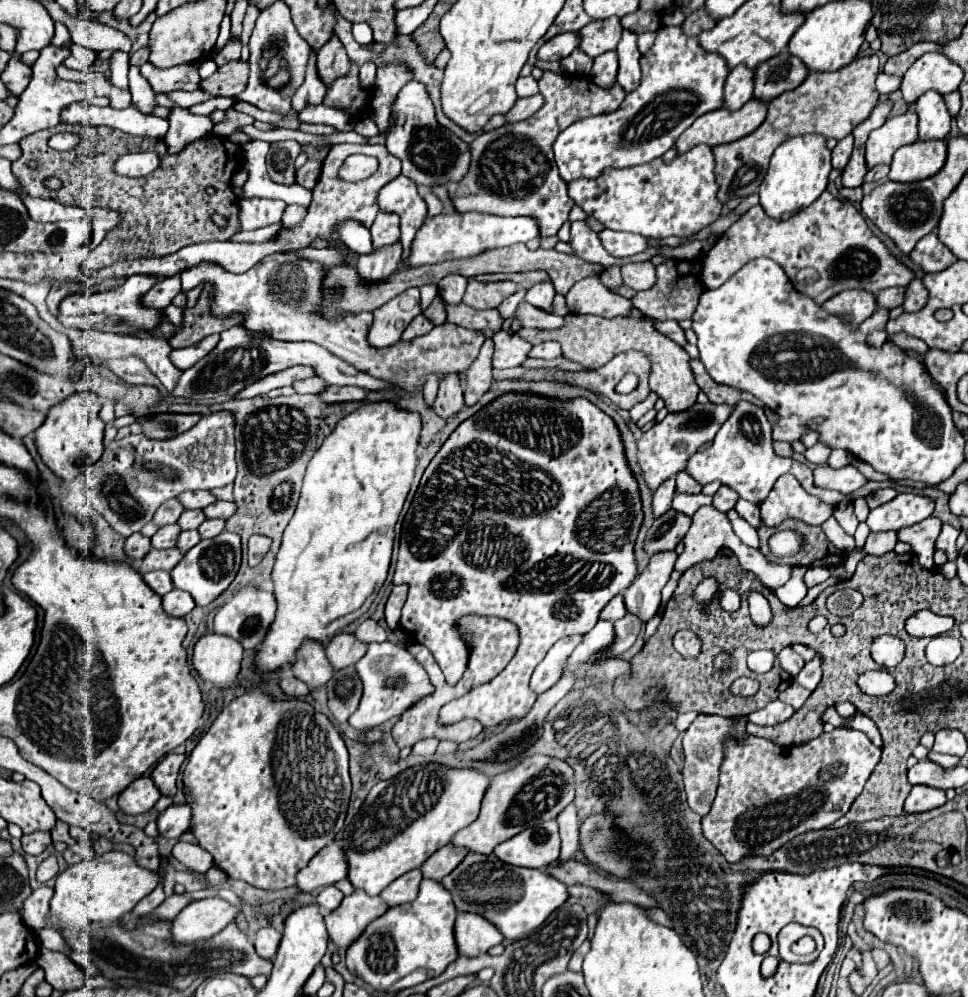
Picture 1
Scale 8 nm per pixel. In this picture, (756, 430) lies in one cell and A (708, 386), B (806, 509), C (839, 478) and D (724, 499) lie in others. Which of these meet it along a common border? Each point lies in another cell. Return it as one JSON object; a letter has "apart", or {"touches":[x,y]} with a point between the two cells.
{"A":{"touches":[749,402]},"B":{"touches":[800,486]},"C":{"touches":[826,487]},"D":{"touches":[732,489]}}

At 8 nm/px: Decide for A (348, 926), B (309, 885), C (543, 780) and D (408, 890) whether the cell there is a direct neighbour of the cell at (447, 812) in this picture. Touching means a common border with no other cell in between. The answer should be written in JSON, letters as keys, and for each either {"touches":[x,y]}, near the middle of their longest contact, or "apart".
{"A":{"touches":[366,893]},"B":{"touches":[344,856]},"C":{"touches":[478,813]},"D":{"touches":[397,878]}}

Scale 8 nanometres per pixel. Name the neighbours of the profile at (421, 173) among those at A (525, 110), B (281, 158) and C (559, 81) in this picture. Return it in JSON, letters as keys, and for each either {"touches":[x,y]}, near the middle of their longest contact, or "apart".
{"A":"apart","B":"apart","C":{"touches":[468,167]}}

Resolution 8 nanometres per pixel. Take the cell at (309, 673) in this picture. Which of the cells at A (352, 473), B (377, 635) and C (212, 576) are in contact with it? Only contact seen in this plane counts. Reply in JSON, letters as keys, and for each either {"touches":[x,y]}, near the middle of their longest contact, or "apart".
{"A":{"touches":[301,644]},"B":"apart","C":"apart"}

